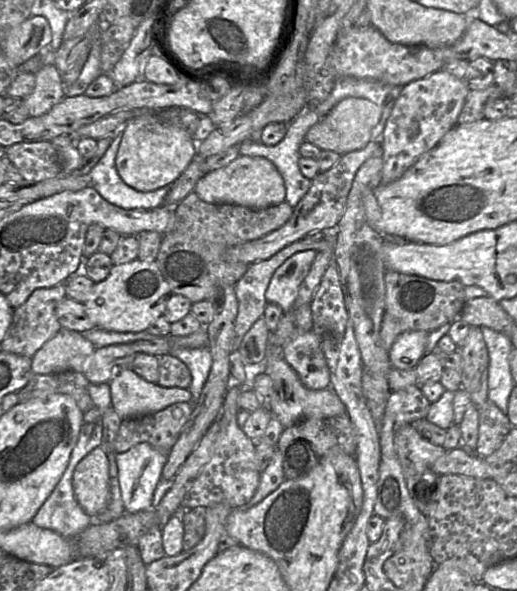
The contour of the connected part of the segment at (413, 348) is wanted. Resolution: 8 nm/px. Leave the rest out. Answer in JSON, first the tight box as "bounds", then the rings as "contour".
{"bounds":[388,330,428,370],"contour":[[[423,330],[402,332],[388,351],[391,367],[400,370],[415,368],[425,354],[428,334]]]}

